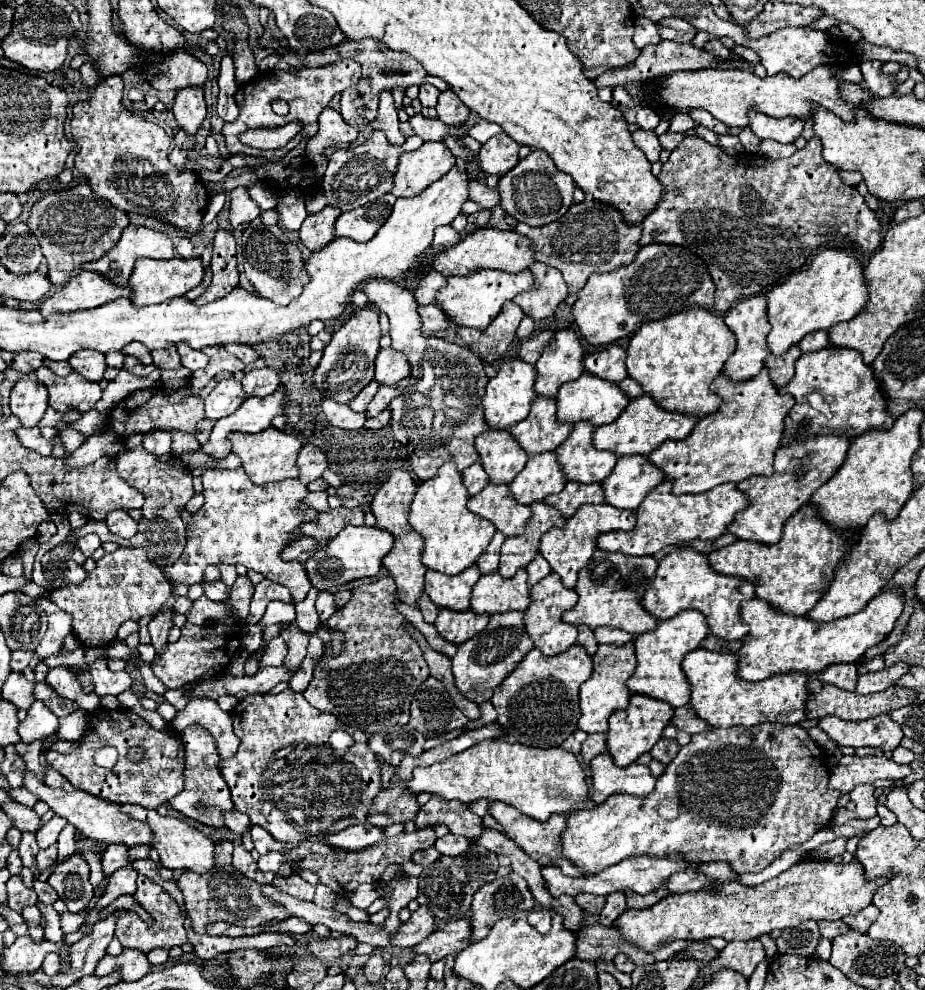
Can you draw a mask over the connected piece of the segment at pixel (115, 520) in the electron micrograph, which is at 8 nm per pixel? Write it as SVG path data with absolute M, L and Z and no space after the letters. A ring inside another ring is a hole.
M126 510L110 512L110 516L106 518L106 524L110 532L120 538L132 538L138 532L138 522L134 522Z

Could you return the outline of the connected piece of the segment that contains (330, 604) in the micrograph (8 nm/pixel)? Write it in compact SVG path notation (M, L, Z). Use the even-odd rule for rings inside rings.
M320 592L318 594L315 607L317 613L320 614L320 620L322 624L326 624L326 620L332 616L332 612L336 610L334 608L334 594L332 592Z

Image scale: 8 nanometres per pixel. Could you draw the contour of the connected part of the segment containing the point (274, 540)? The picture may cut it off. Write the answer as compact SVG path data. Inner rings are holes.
M304 446L298 454L298 478L258 486L250 482L244 468L204 472L204 506L192 516L186 528L186 546L182 550L182 556L172 566L164 568L170 584L198 584L204 578L204 568L210 564L244 564L248 570L256 570L264 578L284 584L292 594L292 602L304 600L310 590L306 570L298 560L280 560L280 552L290 544L290 534L302 522L310 522L318 516L316 510L298 510L298 504L308 496L306 484L310 480L318 480L326 466L326 456L318 448Z

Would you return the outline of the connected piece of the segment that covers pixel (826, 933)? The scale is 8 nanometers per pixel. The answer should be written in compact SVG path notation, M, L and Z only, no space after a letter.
M838 920L838 922L818 922L818 930L820 930L820 936L822 938L832 940L838 934L844 934L848 930L848 926L842 920Z

